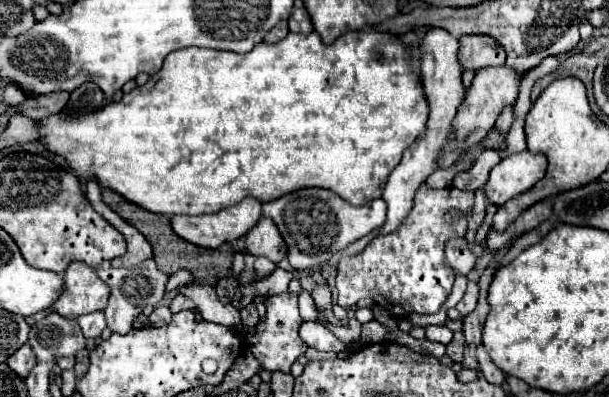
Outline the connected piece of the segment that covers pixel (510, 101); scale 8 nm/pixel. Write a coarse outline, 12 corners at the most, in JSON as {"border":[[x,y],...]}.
{"border":[[506,65],[476,73],[454,119],[456,145],[480,143],[518,99],[524,75]]}

